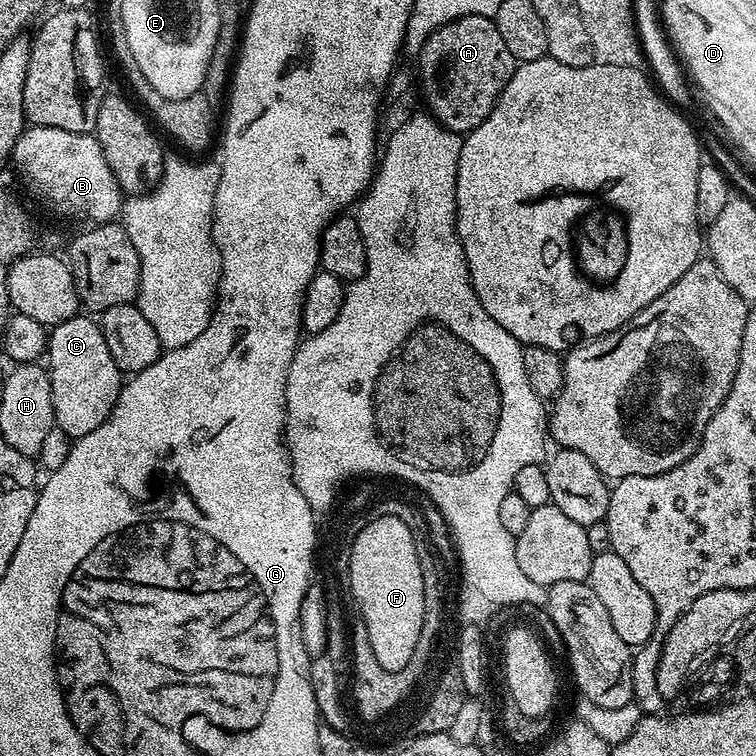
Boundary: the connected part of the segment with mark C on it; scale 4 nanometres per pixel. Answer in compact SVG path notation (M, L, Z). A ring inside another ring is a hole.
M77 314L66 322L51 325L46 349L56 427L73 441L81 440L90 430L98 430L106 422L122 387L122 373L114 366L114 358L110 358L104 331L91 315L84 315L88 314Z

